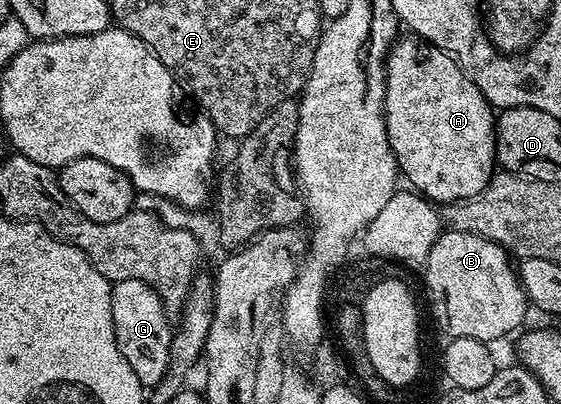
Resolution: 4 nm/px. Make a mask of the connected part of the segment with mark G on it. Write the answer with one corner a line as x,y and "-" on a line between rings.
118,280
112,284
112,317
114,318
114,338
118,342
118,350
122,350
122,358
130,362
130,370
138,374
141,384
151,386
167,374
170,362
170,342
173,325
168,325
168,312
163,300
146,282
137,280

